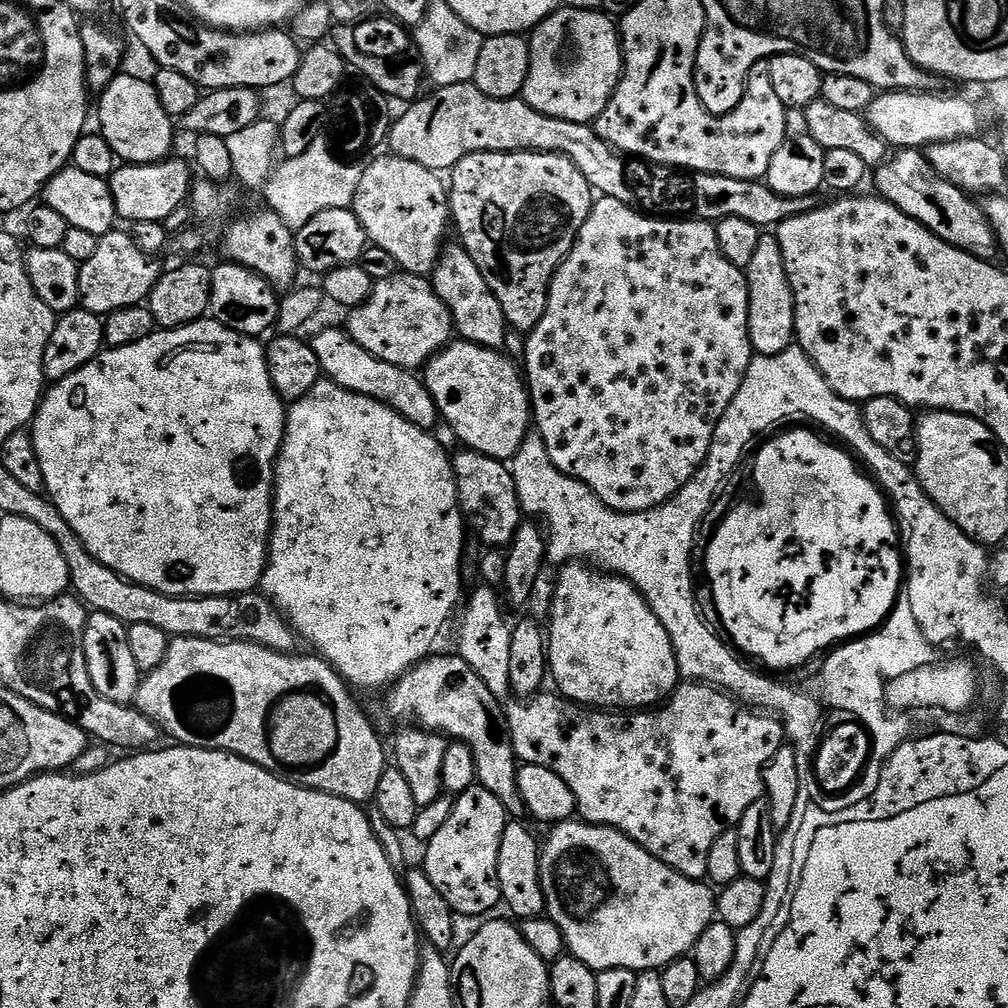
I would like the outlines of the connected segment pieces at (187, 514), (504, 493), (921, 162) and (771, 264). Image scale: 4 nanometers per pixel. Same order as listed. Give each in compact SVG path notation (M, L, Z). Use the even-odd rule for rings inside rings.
M214 319L196 320L193 324L187 324L181 328L153 330L149 336L142 338L142 342L134 342L130 346L108 348L101 351L100 355L92 359L86 366L82 366L74 374L70 374L66 378L55 381L45 391L36 411L36 417L33 418L30 425L32 445L38 454L38 462L42 462L44 492L55 508L60 511L62 518L66 518L66 522L70 522L70 526L74 530L74 534L82 542L82 546L86 546L88 553L98 562L102 562L102 566L119 572L125 580L133 580L136 584L153 588L155 592L161 592L167 596L238 596L259 589L264 568L268 565L268 540L272 536L272 489L276 479L276 459L284 441L284 427L288 421L285 401L281 400L280 395L274 390L274 382L270 382L268 353L265 345L260 343L261 341L257 337L240 336L234 330L222 326Z
M460 450L457 456L451 457L451 461L452 473L456 479L456 493L460 499L460 511L468 518L476 516L476 532L485 544L485 549L507 549L522 523L520 499L514 486L511 467L505 461L495 460L471 450Z
M902 148L893 151L883 164L875 169L875 195L879 199L890 202L902 214L914 218L926 230L930 230L938 238L942 238L950 246L968 252L980 260L995 261L998 256L998 241L996 232L984 213L983 207L975 204L969 193L958 186L946 182L930 166L927 155L914 148Z
M761 234L758 247L750 266L748 277L748 333L752 351L758 356L782 354L782 350L793 347L796 335L794 322L794 298L786 274L786 262L782 262L782 246L778 246L775 235Z

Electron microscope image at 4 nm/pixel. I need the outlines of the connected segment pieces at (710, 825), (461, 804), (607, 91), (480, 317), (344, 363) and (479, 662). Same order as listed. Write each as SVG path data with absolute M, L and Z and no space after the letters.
M681 683L676 691L659 706L651 710L636 710L631 714L621 714L616 710L582 710L581 705L559 694L544 695L537 694L531 698L520 698L512 702L516 704L507 705L508 737L512 740L517 761L546 766L546 770L554 770L554 774L558 774L558 778L562 778L562 782L570 786L576 799L577 813L587 823L613 828L624 836L629 836L635 844L642 846L642 850L646 850L654 858L658 858L663 864L691 880L703 881L707 877L706 858L710 858L710 846L714 846L714 842L718 842L718 838L722 838L724 832L735 829L742 814L746 814L746 810L750 810L754 802L762 799L764 768L770 762L770 758L774 758L774 754L778 754L778 750L786 744L784 726L775 715L741 706L727 692L714 688L711 684Z
M473 786L455 797L450 818L446 818L442 830L427 841L422 867L434 882L434 890L446 898L457 917L487 917L495 904L501 903L498 882L498 846L502 846L502 834L510 822L508 811L490 790Z
M570 7L551 12L537 24L530 36L530 70L526 74L522 98L534 110L550 114L550 118L562 118L566 122L591 125L606 110L620 76L624 72L624 49L620 47L618 24L603 11L574 10Z
M459 242L451 244L441 251L440 260L430 277L432 288L452 315L452 326L459 339L483 348L503 349L504 339L510 335L510 329L502 314L502 306L498 306L498 298L494 298L490 286L486 286L482 270L474 266L474 258L470 258L464 245Z
M343 327L324 328L316 337L311 337L310 343L314 354L318 354L321 373L338 386L390 406L390 410L419 428L432 430L435 424L441 423L438 406L415 371L382 362L382 358L370 354L370 350L362 350L362 346L358 346L358 342L354 342Z
M479 585L470 596L460 626L458 628L457 653L467 662L467 665L478 674L493 696L499 700L505 699L511 693L510 682L510 642L512 641L511 627L503 618L493 587Z

